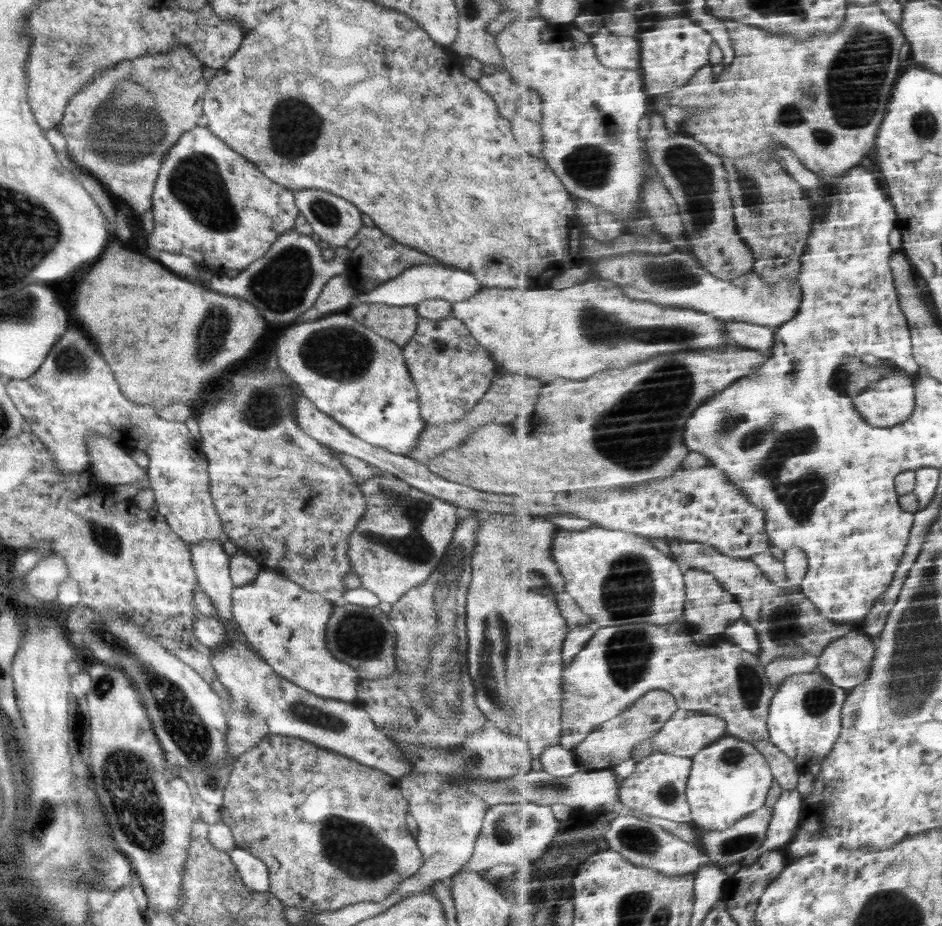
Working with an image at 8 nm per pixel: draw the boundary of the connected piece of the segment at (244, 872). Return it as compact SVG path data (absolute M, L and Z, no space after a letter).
M234 848L229 856L248 888L259 894L269 891L268 869L259 858L240 848Z

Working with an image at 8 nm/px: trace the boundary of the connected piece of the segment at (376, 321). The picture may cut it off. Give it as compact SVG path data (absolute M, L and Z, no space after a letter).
M384 303L351 305L346 313L394 344L403 347L416 334L419 314L415 306L392 306Z

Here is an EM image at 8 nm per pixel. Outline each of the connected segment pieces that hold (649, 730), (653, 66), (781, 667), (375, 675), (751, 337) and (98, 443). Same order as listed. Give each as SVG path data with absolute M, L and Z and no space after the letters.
M657 690L648 693L643 696L638 703L632 704L626 712L623 712L615 719L609 720L604 723L602 727L599 727L594 732L588 735L587 739L584 739L584 743L575 749L574 754L583 770L602 770L608 768L615 768L624 761L635 759L635 750L639 748L640 744L648 739L656 738L656 735L660 734L660 731L664 730L666 723L672 719L672 716L678 712L679 704L677 698L668 690Z
M688 17L668 18L638 34L643 45L643 74L648 94L655 97L676 91L692 82L700 70L712 65L711 50L716 39L714 34Z
M805 655L804 657L784 657L773 660L767 666L767 676L777 692L791 677L819 670L820 657Z
M334 604L325 629L327 650L336 660L354 668L360 679L384 679L396 671L395 643L396 632L377 606L366 608L356 604Z
M732 321L727 332L732 345L770 353L776 346L776 330L777 327Z
M96 434L88 436L88 455L90 455L90 466L88 472L94 476L94 480L106 486L135 486L140 484L140 491L150 488L149 473L140 467L131 457L129 452L121 449L108 438L100 438Z

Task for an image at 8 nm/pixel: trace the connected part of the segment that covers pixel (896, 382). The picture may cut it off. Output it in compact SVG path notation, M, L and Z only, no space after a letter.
M892 360L886 363L885 367L894 371L890 375L886 375L882 381L870 385L864 392L854 397L856 408L863 414L863 418L868 420L868 424L880 428L890 428L906 423L914 415L917 406L917 376L909 373Z

